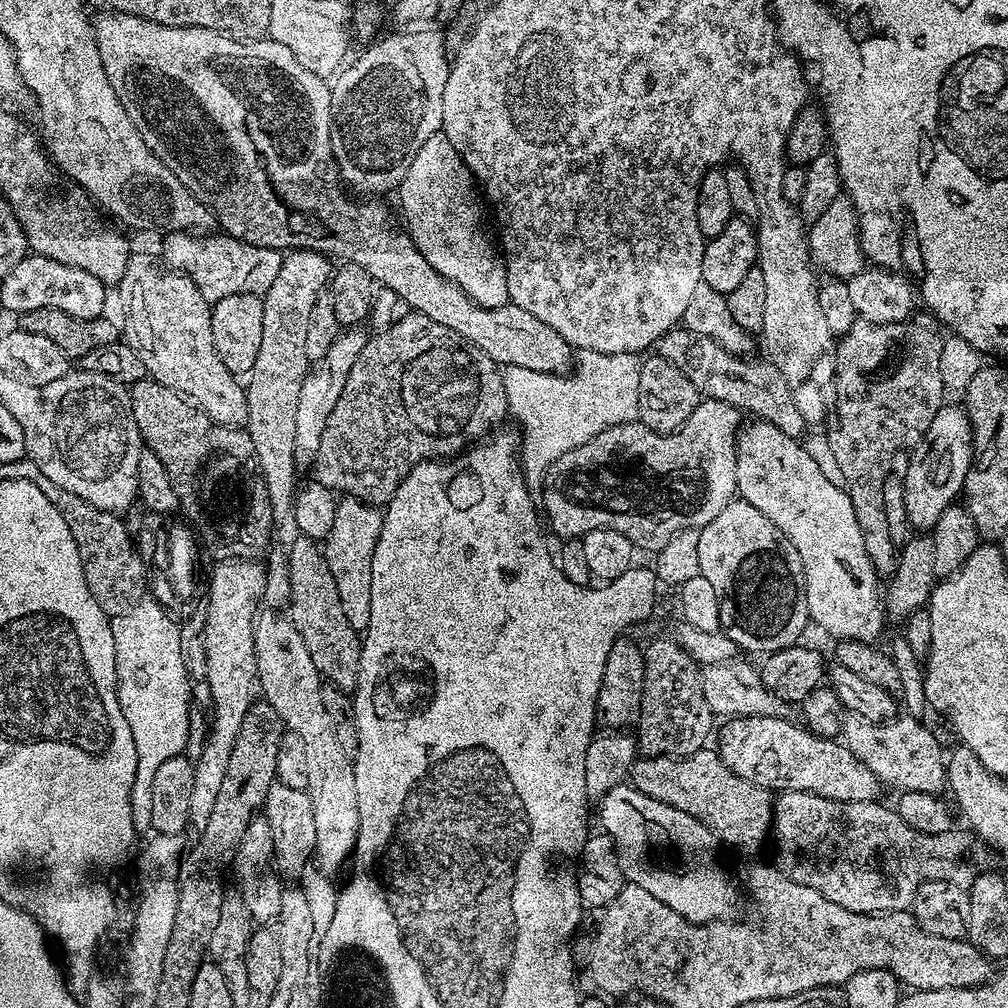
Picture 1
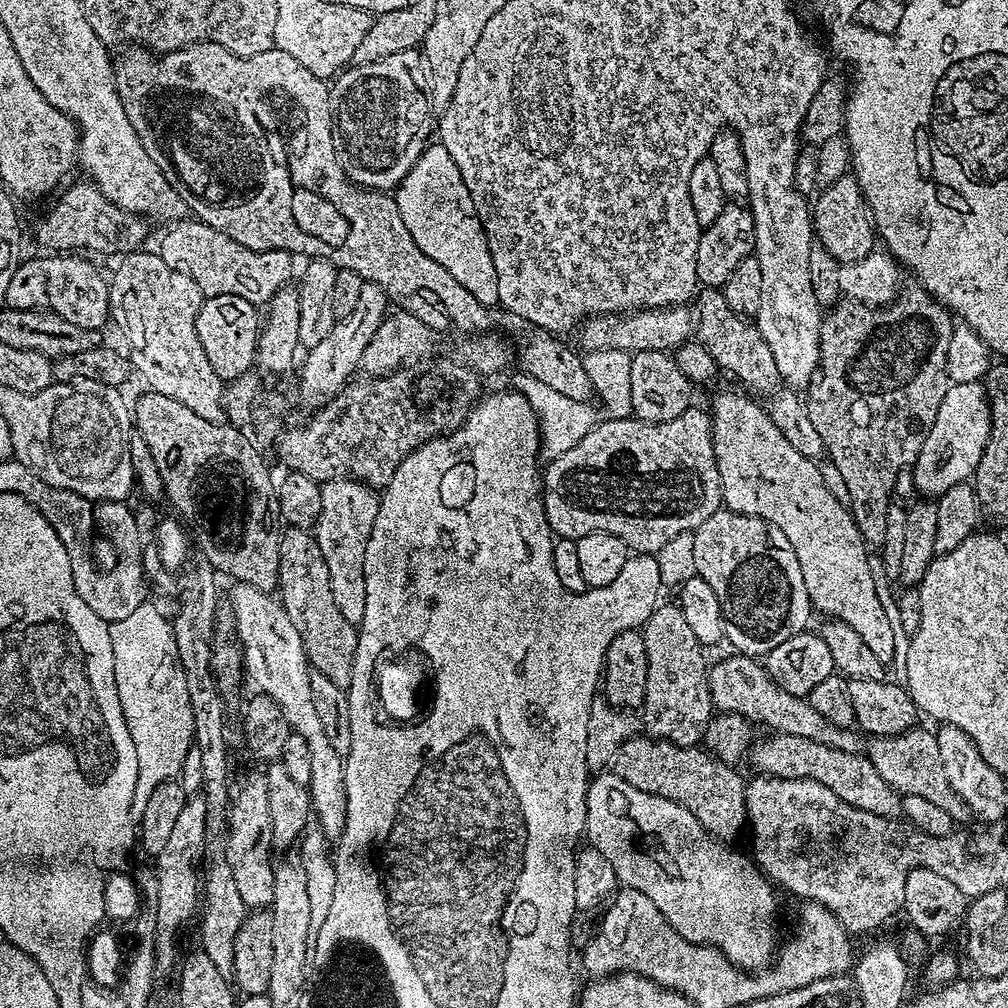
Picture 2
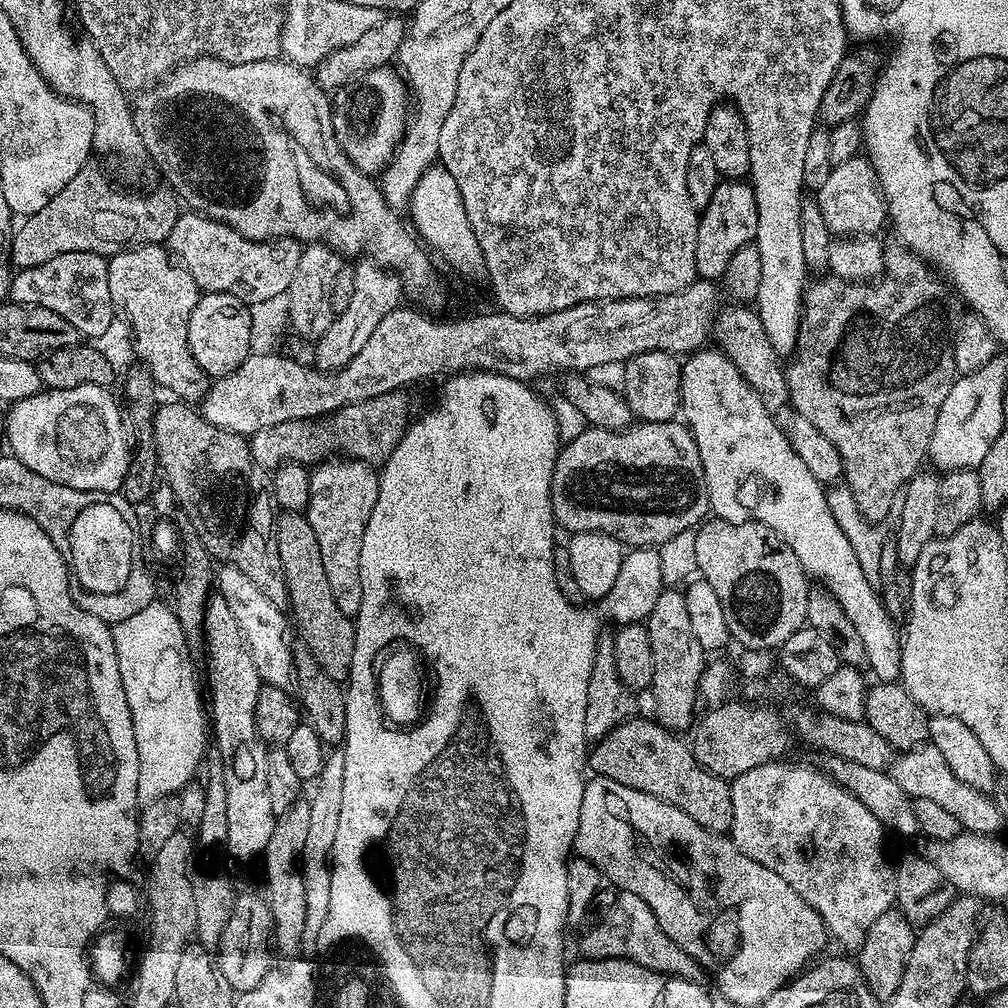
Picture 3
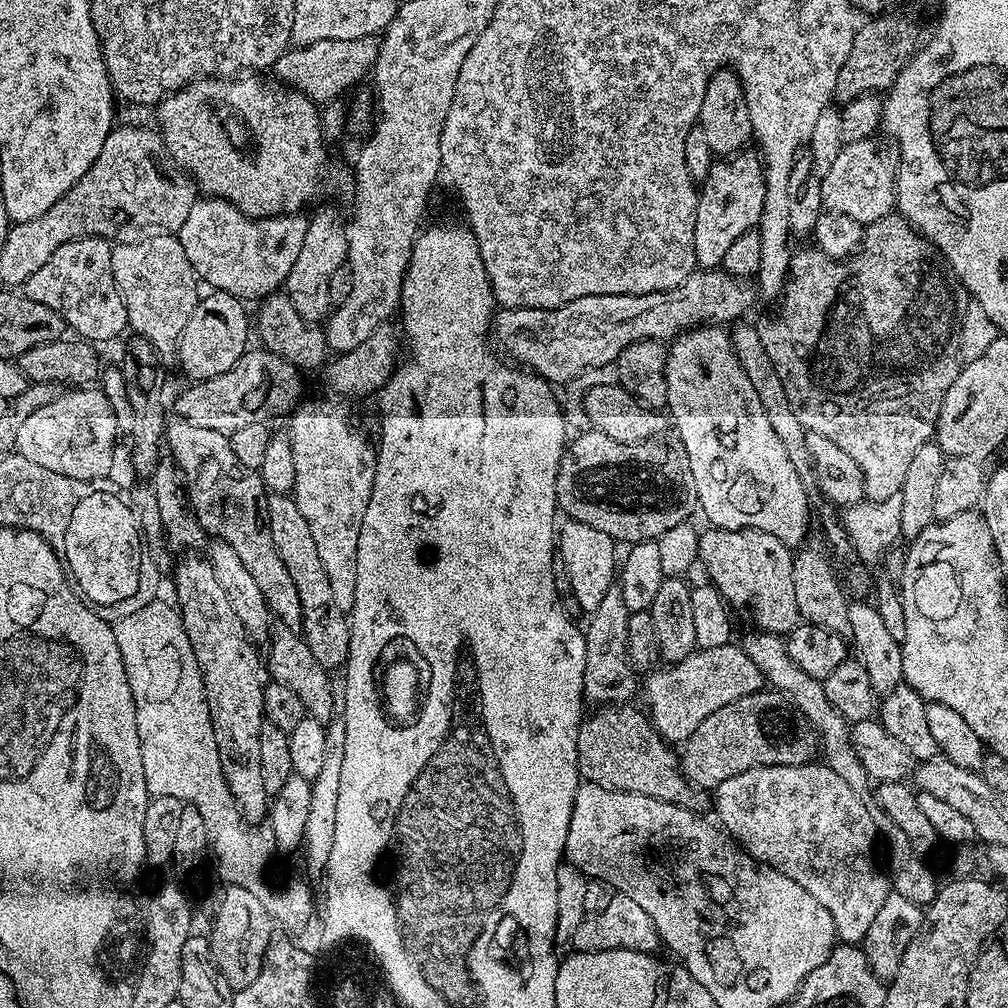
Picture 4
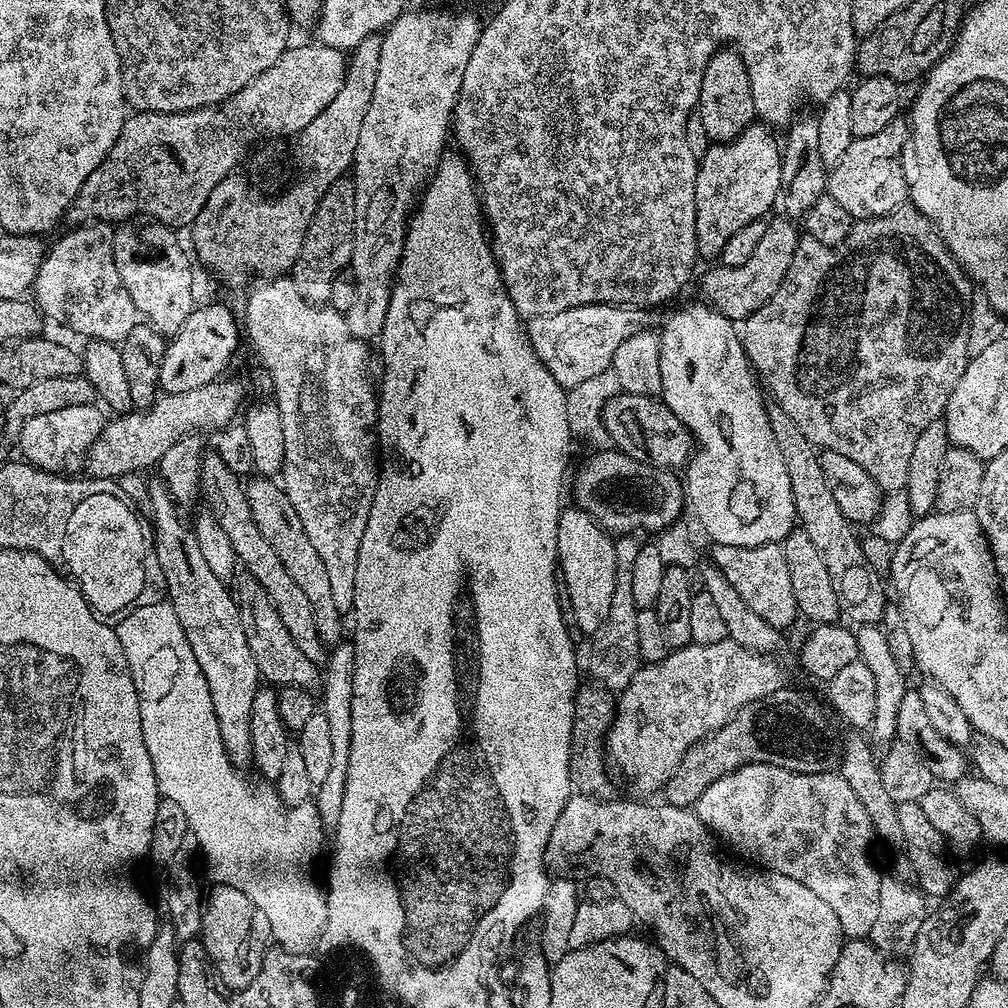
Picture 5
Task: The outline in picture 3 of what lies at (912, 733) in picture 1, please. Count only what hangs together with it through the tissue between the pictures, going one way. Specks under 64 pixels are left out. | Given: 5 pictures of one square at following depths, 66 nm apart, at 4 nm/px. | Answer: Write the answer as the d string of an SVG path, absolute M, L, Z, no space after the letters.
M930 742L921 744L919 748L901 751L893 759L890 771L908 796L913 800L927 798L929 802L944 807L953 818L958 818L963 831L987 836L1001 831L1002 817L997 801L989 793L974 790L974 786L966 786L962 778L955 777L954 770L946 766L946 758L942 758L940 751Z

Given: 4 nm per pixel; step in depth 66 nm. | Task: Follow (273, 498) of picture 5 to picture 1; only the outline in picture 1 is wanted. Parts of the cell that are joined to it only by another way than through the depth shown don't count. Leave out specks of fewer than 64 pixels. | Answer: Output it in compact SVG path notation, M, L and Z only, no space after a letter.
M297 535L296 541L292 544L292 549L288 552L288 595L289 602L287 615L292 624L302 634L302 642L306 642L306 651L310 653L310 658L314 661L314 666L319 670L321 677L331 687L349 694L355 693L358 682L358 666L360 665L360 646L362 643L361 633L350 626L346 618L346 613L342 610L342 601L338 598L338 586L334 586L334 574L330 574L328 559L324 556L323 547L317 541Z

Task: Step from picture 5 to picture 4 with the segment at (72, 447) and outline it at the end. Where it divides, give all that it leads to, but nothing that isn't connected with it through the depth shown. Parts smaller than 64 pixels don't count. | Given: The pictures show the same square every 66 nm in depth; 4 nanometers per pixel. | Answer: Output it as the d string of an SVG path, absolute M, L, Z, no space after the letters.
M95 387L65 393L26 418L18 433L15 451L54 474L75 480L103 481L103 476L112 468L112 451L118 439L114 411Z

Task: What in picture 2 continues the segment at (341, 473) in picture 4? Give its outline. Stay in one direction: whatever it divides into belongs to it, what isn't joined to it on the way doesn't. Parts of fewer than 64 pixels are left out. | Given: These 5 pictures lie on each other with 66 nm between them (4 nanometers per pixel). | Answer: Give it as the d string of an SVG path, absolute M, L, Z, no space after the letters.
M351 478L327 481L320 493L322 510L314 525L314 535L322 549L322 558L326 558L326 570L330 570L334 603L346 622L358 626L362 622L362 614L366 614L366 544L374 530L374 518L378 518L380 496L377 489Z

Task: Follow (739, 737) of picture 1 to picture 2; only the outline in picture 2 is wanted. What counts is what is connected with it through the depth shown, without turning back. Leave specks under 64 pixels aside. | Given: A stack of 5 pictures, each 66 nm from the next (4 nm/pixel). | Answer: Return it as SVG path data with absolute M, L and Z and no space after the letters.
M777 732L768 734L765 740L757 739L753 743L750 749L751 760L757 773L777 776L778 778L820 782L822 786L830 786L830 790L834 790L834 794L838 794L838 798L842 798L842 802L850 802L850 806L858 806L858 810L870 810L870 814L893 818L901 815L901 793L896 792L894 786L890 786L890 782L886 782L886 778L882 778L882 774L878 774L878 770L874 770L874 766L868 761L867 755L860 752L846 754L846 750L834 750L834 746L822 746L822 742L810 742L810 738L794 738L794 734Z

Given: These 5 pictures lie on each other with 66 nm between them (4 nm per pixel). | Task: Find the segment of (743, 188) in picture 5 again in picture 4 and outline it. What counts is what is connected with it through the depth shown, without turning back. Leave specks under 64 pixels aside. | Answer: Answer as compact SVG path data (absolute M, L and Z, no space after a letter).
M745 150L737 155L720 158L713 163L708 176L699 185L694 222L694 254L701 269L716 270L723 265L726 250L738 238L753 231L762 218L766 199L764 166L759 155Z

